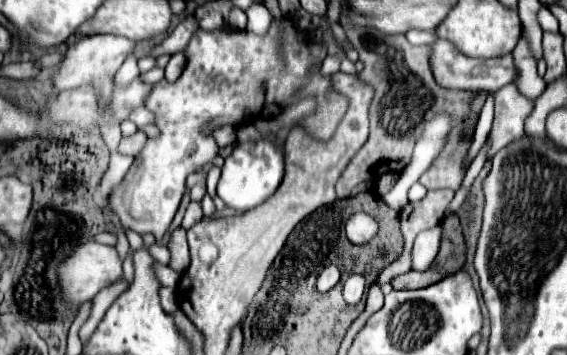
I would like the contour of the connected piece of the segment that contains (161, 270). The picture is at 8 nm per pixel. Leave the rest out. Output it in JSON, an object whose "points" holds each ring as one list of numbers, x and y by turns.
{"points":[[158,261,152,263,152,271,156,275,156,279,162,283,162,285,168,285,168,287,176,287,178,281,180,281,180,273,176,273,172,267,168,265,162,265]]}

